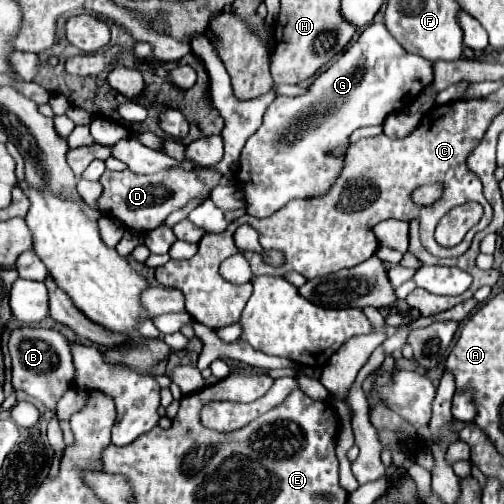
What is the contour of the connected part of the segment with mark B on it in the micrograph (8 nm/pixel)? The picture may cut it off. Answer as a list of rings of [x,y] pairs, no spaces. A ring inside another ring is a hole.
[[[22,327],[12,331],[10,341],[10,355],[12,355],[12,385],[16,391],[24,391],[30,397],[38,399],[46,409],[52,411],[52,421],[48,423],[48,441],[54,447],[54,451],[61,451],[62,457],[66,445],[56,415],[56,403],[58,399],[74,385],[76,381],[76,367],[72,359],[72,341],[68,341],[62,333],[54,329],[42,329],[42,327]]]

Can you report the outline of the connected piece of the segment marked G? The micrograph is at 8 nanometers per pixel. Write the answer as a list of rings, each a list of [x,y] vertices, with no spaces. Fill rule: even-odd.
[[[382,21],[370,23],[362,31],[358,41],[350,45],[326,71],[322,71],[302,97],[277,97],[266,109],[264,123],[260,125],[260,129],[248,137],[240,155],[240,169],[236,175],[236,183],[246,193],[248,213],[254,217],[268,217],[282,205],[286,205],[290,199],[316,197],[326,193],[328,187],[334,183],[338,171],[342,169],[342,159],[330,157],[328,151],[344,143],[350,133],[360,127],[382,125],[390,113],[404,109],[404,105],[418,97],[418,93],[422,93],[430,83],[432,63],[424,57],[406,53],[406,49],[402,49],[402,45],[398,45],[398,41],[390,37],[390,31]],[[288,131],[294,133],[294,141],[284,145],[280,139],[286,137]]]

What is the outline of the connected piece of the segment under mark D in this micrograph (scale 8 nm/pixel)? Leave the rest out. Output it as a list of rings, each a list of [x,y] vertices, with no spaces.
[[[168,167],[154,175],[136,175],[132,171],[104,171],[100,177],[104,193],[100,197],[100,207],[104,213],[116,217],[126,227],[146,233],[164,223],[164,219],[178,209],[184,209],[192,199],[206,199],[210,189],[198,179],[196,169],[184,171],[180,167]]]

